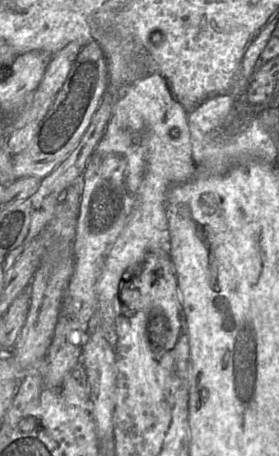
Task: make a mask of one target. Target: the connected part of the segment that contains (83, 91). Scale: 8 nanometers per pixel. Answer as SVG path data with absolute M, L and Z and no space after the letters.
M90 42L76 58L61 90L39 123L31 143L14 156L13 171L16 179L33 176L43 180L78 146L107 90L108 76L107 60L100 45Z

